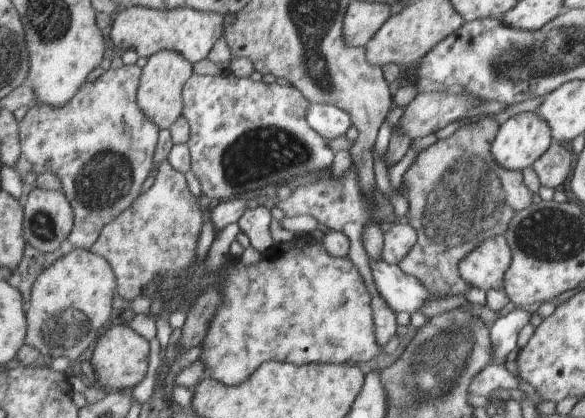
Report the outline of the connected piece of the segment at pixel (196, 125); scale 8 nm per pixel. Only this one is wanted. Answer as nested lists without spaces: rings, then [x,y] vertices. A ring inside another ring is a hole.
[[[230,71],[218,76],[193,74],[185,85],[184,118],[190,126],[188,148],[191,152],[191,171],[198,178],[202,194],[216,200],[230,200],[232,196],[242,196],[242,164],[244,164],[244,190],[254,190],[258,186],[268,186],[276,182],[296,184],[298,177],[317,176],[330,173],[332,150],[324,144],[324,137],[316,134],[309,124],[309,99],[292,85],[254,82],[250,77],[239,77]]]

